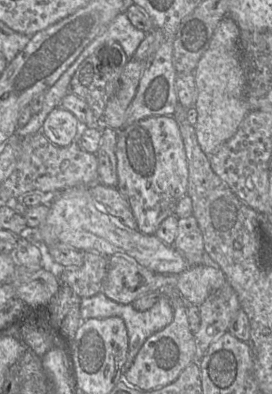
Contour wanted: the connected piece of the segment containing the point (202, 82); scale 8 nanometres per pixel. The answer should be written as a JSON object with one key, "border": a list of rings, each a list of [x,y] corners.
{"border":[[[231,17],[223,18],[193,71],[196,83],[194,107],[197,111],[194,129],[198,143],[207,155],[215,153],[229,140],[250,112],[245,100],[245,76],[239,57],[240,32],[238,24]]]}

